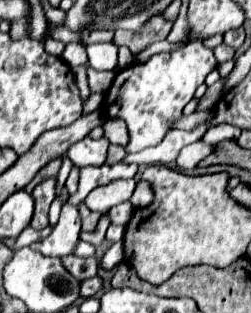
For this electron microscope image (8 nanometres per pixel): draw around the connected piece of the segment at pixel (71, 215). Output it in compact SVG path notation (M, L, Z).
M63 206L61 218L53 232L43 240L31 244L37 252L50 257L63 257L73 254L73 250L79 244L79 234L81 234L81 218L77 212L77 206Z

